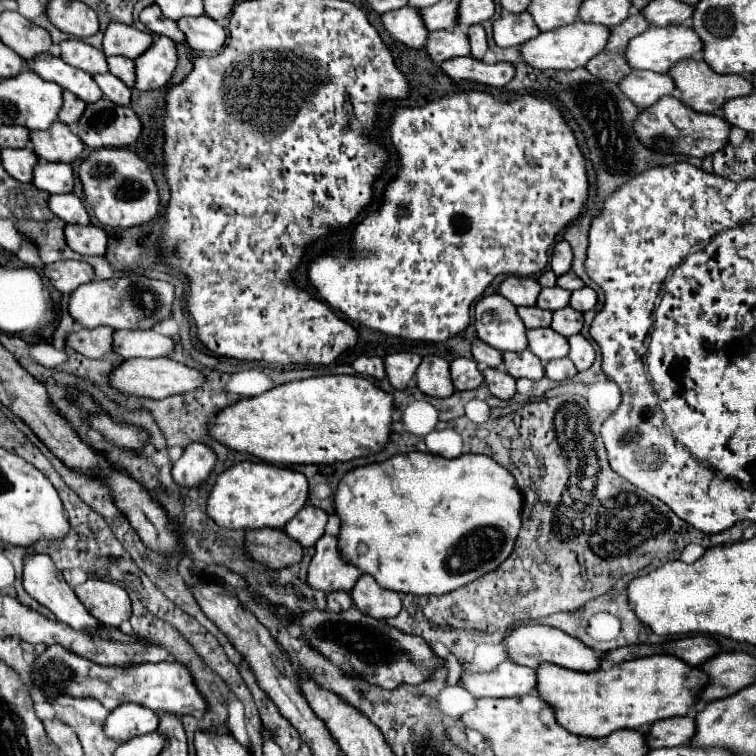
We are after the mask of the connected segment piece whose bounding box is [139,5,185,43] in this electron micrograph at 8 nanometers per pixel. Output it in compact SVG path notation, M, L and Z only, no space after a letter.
M151 5L151 7L145 7L139 15L139 21L151 31L151 33L157 33L157 35L165 35L169 39L173 39L175 43L181 43L185 41L181 29L177 29L177 23L175 21L169 21L161 9L157 9L157 5Z

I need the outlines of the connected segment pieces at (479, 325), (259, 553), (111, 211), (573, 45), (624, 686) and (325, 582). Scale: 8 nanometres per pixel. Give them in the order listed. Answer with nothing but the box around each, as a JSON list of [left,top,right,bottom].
[[475,295,527,351],[245,529,303,571],[77,149,159,227],[521,21,609,71],[537,655,709,737],[307,535,359,593]]

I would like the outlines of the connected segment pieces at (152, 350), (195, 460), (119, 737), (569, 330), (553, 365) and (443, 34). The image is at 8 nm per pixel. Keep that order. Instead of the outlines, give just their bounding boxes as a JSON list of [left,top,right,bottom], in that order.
[[113,331,173,357],[171,443,217,489],[105,703,159,741],[551,307,583,337],[545,357,577,381],[425,27,469,63]]

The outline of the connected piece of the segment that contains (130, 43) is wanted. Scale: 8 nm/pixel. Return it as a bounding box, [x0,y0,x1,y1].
[103,23,153,59]

